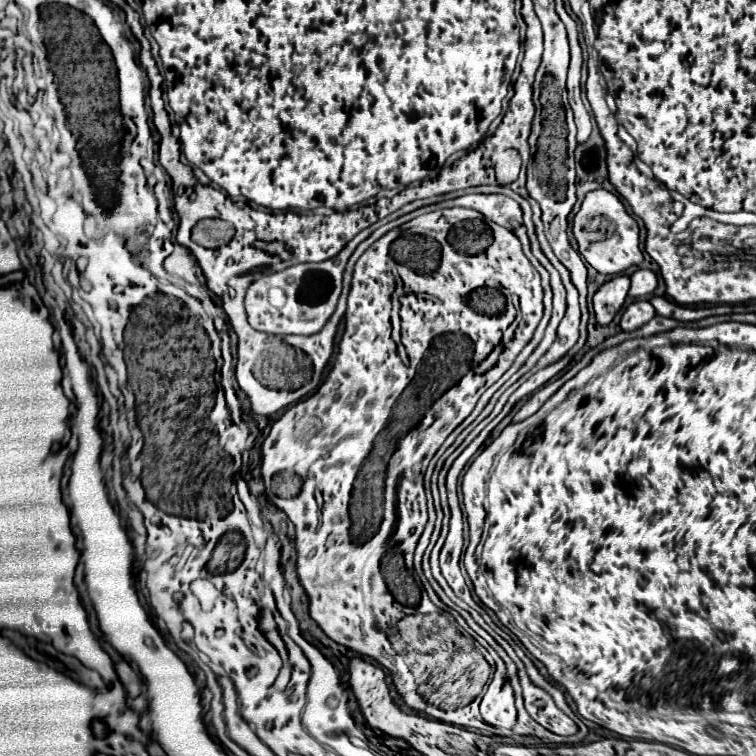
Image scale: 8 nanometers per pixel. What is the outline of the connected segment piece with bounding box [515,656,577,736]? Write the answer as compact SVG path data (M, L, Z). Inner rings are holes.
M515 656L515 664L519 670L519 678L521 678L521 686L523 686L523 698L525 698L525 708L529 712L529 716L539 722L541 726L545 726L547 730L551 730L553 734L561 734L561 736L571 736L577 732L577 724L563 712L557 708L557 704L553 702L553 698L539 686L535 686L527 672L523 662Z

